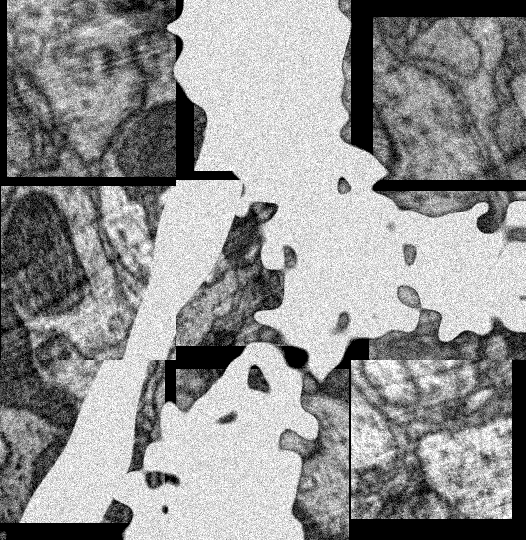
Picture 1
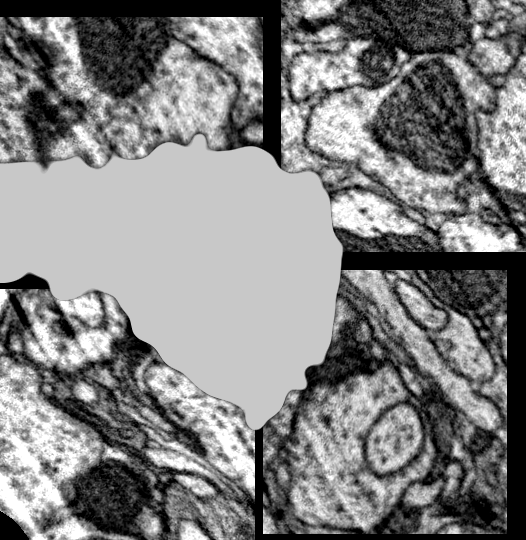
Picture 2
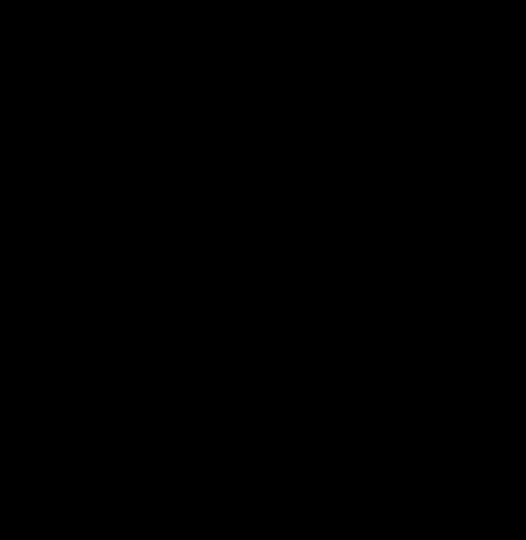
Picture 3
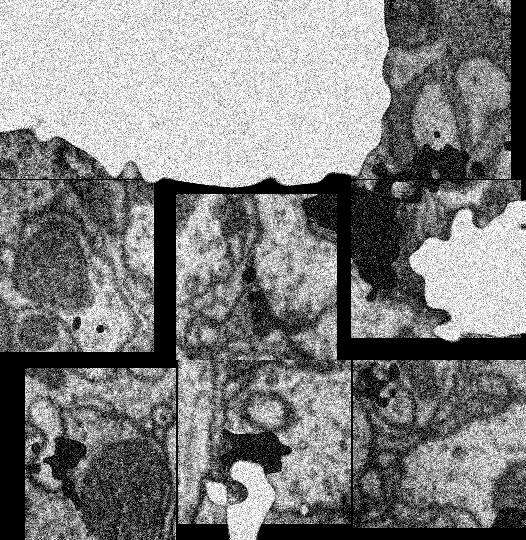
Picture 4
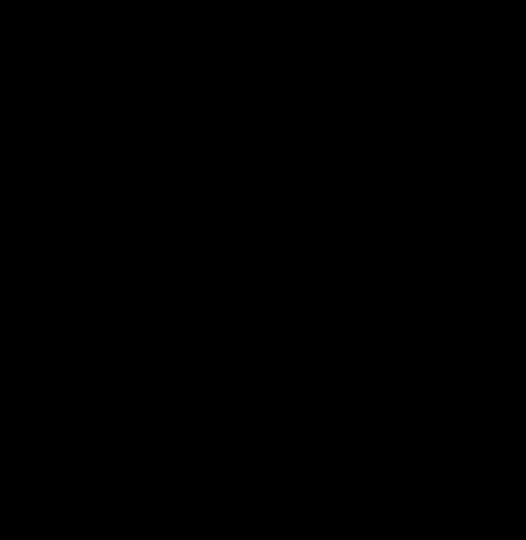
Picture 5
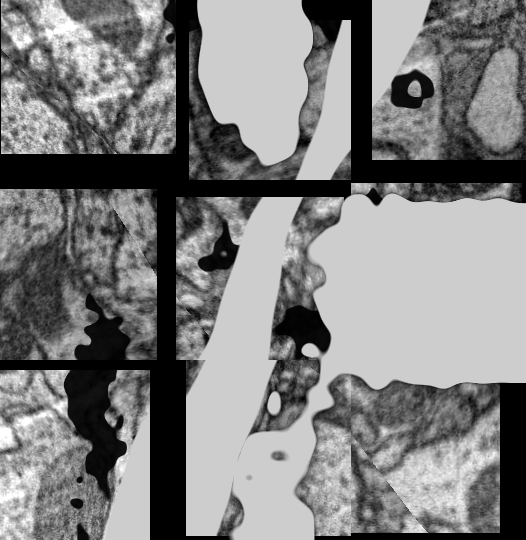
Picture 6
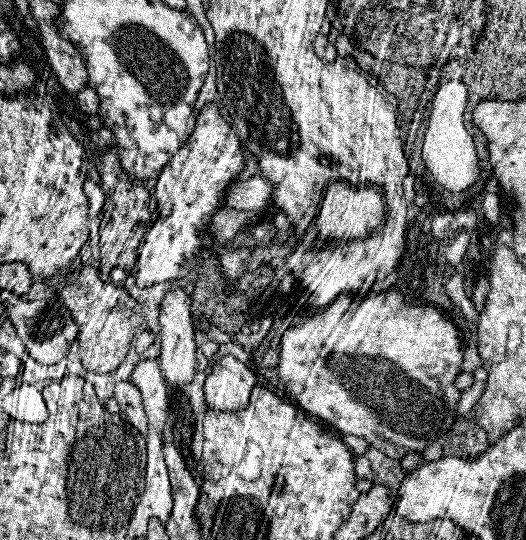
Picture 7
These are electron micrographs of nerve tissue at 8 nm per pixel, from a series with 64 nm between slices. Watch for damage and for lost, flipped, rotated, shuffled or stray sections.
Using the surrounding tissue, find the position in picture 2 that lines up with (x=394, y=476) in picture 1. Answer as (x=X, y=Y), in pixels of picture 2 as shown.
(x=268, y=483)

